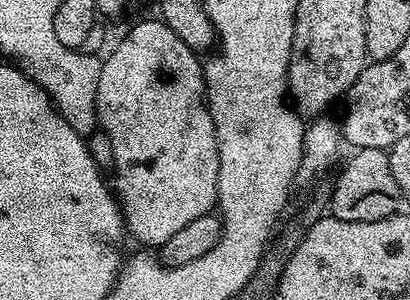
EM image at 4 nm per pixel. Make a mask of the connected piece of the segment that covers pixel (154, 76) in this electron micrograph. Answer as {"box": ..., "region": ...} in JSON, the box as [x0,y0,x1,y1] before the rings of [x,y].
{"box":[97,19,219,246],"region":[[[162,19],[143,20],[140,24],[135,24],[123,36],[123,41],[116,46],[115,49],[106,53],[103,65],[101,66],[101,78],[97,81],[97,124],[101,129],[102,135],[109,140],[112,146],[114,187],[117,189],[117,199],[120,208],[123,209],[123,222],[128,233],[131,232],[140,240],[140,245],[154,246],[163,245],[173,237],[177,231],[184,229],[189,222],[194,222],[197,218],[208,215],[216,207],[219,191],[217,190],[217,182],[219,181],[219,151],[217,150],[217,138],[215,137],[215,127],[211,121],[211,110],[207,107],[207,81],[205,79],[205,68],[201,63],[200,57],[189,46],[185,46],[185,42],[181,42],[181,38],[177,38],[177,34],[173,34],[173,30],[169,30],[169,26],[164,24]]]}

